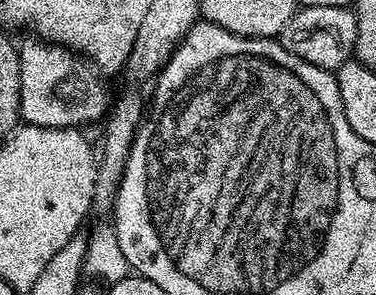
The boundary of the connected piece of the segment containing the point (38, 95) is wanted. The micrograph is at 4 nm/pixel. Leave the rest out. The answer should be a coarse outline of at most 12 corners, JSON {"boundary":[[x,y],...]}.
{"boundary":[[19,45],[21,121],[104,118],[102,74],[62,46]]}

